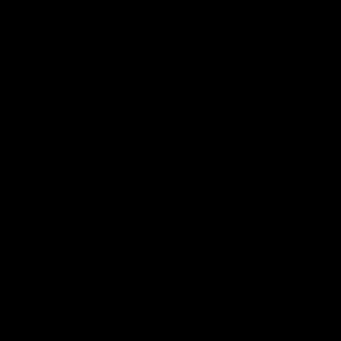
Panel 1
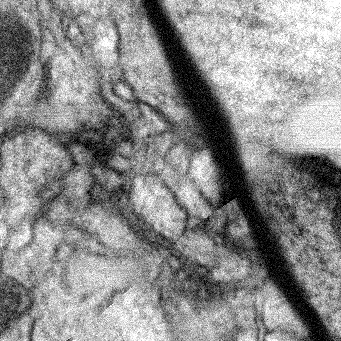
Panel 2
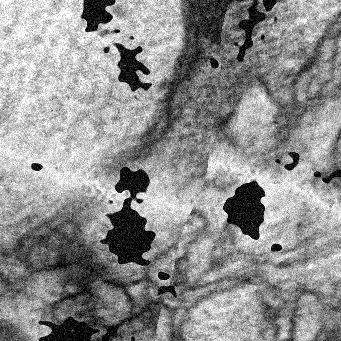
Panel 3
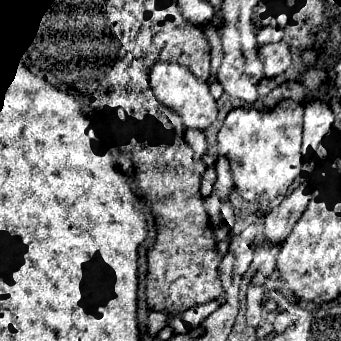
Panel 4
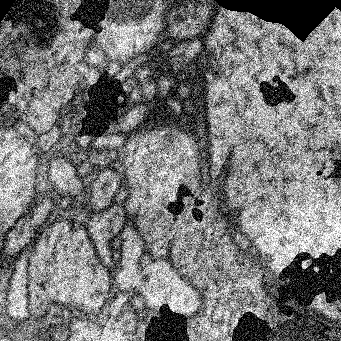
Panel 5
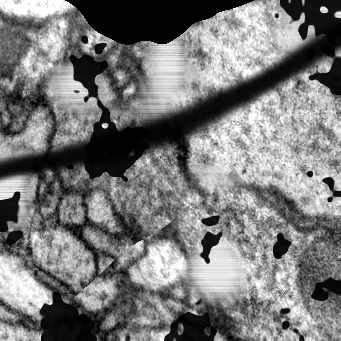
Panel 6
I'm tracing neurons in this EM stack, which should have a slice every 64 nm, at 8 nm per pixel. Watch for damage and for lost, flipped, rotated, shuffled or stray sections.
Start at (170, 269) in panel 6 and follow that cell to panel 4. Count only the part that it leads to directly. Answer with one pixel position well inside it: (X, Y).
(174, 86)

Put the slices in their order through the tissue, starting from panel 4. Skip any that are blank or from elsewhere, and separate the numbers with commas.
4, 5, 3, 2, 6

